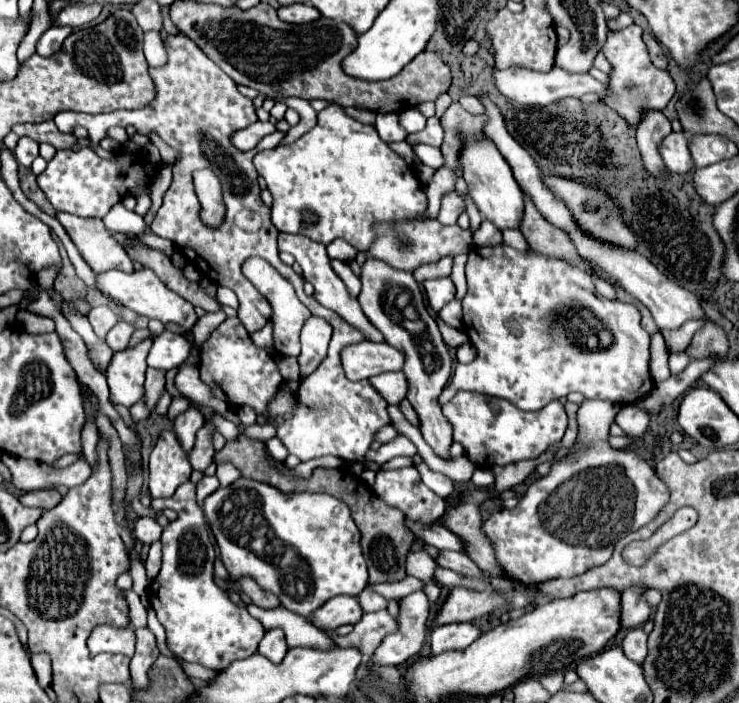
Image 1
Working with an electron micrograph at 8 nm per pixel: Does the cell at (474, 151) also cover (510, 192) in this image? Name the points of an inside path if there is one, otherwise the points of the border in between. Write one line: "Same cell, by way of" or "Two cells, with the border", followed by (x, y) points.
Same cell, by way of (494, 173)

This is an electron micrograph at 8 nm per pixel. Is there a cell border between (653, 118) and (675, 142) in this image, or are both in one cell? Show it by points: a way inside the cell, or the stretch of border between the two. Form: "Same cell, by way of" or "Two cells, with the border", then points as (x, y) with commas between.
Two cells, with the border (670, 172), (670, 170), (665, 166), (663, 157), (659, 152), (659, 148), (661, 147), (663, 140), (669, 134), (671, 134), (672, 131)

